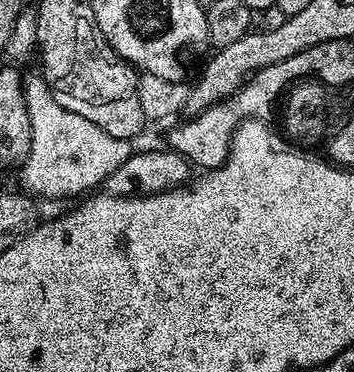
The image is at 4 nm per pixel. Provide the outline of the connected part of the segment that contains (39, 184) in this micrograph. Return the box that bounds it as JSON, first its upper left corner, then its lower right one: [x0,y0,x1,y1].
[19,77,131,198]

